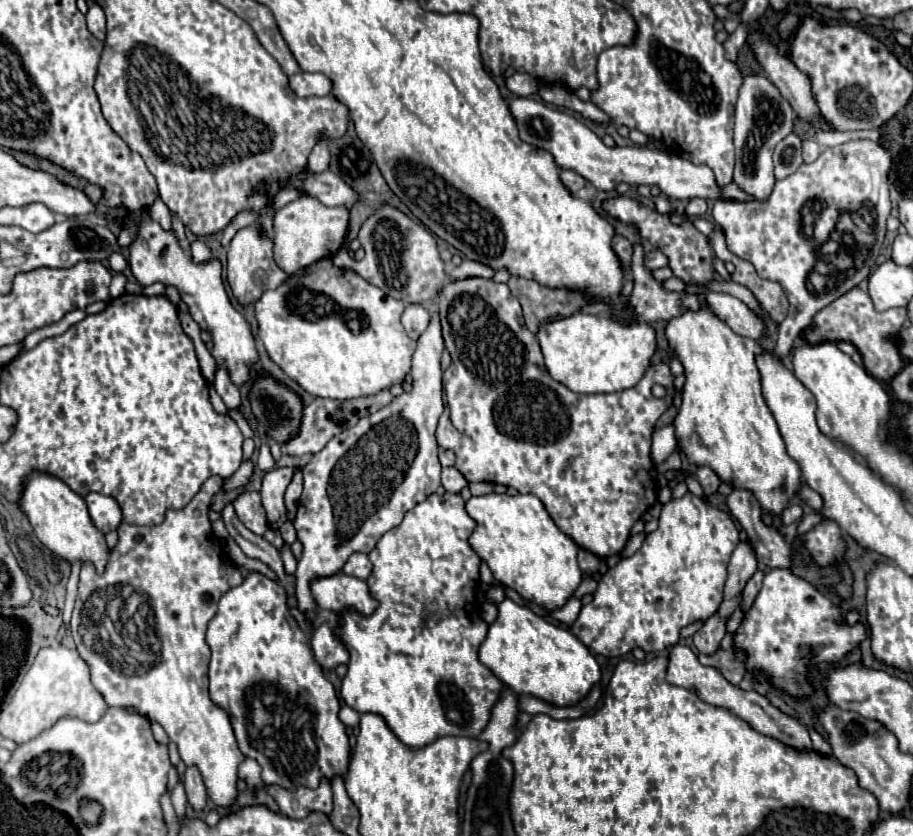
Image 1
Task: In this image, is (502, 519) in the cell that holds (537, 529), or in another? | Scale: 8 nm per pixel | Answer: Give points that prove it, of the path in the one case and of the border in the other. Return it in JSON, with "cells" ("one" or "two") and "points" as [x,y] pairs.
{"cells":"one","points":[[519,522]]}

